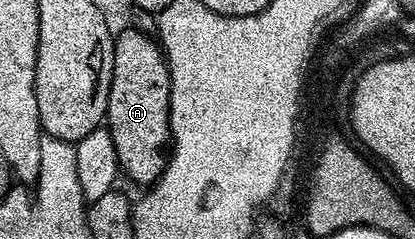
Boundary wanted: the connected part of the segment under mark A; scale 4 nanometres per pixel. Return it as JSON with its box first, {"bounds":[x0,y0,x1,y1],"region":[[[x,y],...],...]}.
{"bounds":[105,26,171,185],"region":[[[130,26],[120,31],[113,41],[113,80],[109,104],[105,110],[107,126],[111,133],[111,141],[115,141],[117,165],[137,183],[152,185],[160,179],[167,162],[167,144],[171,139],[169,129],[169,65],[165,61],[165,52],[158,40],[145,35]]]}

